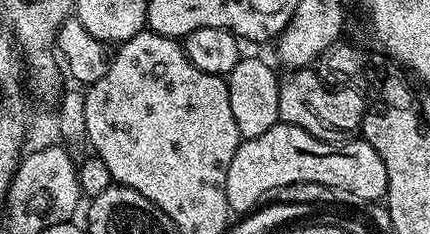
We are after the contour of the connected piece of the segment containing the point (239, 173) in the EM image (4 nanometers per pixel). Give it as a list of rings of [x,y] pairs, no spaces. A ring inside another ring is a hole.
[[[277,122],[261,137],[243,139],[233,165],[229,165],[225,193],[232,212],[250,213],[268,198],[270,191],[291,187],[294,183],[316,183],[319,187],[336,187],[355,199],[379,201],[387,194],[389,164],[377,157],[377,149],[356,137],[350,143],[326,143],[305,129]]]

